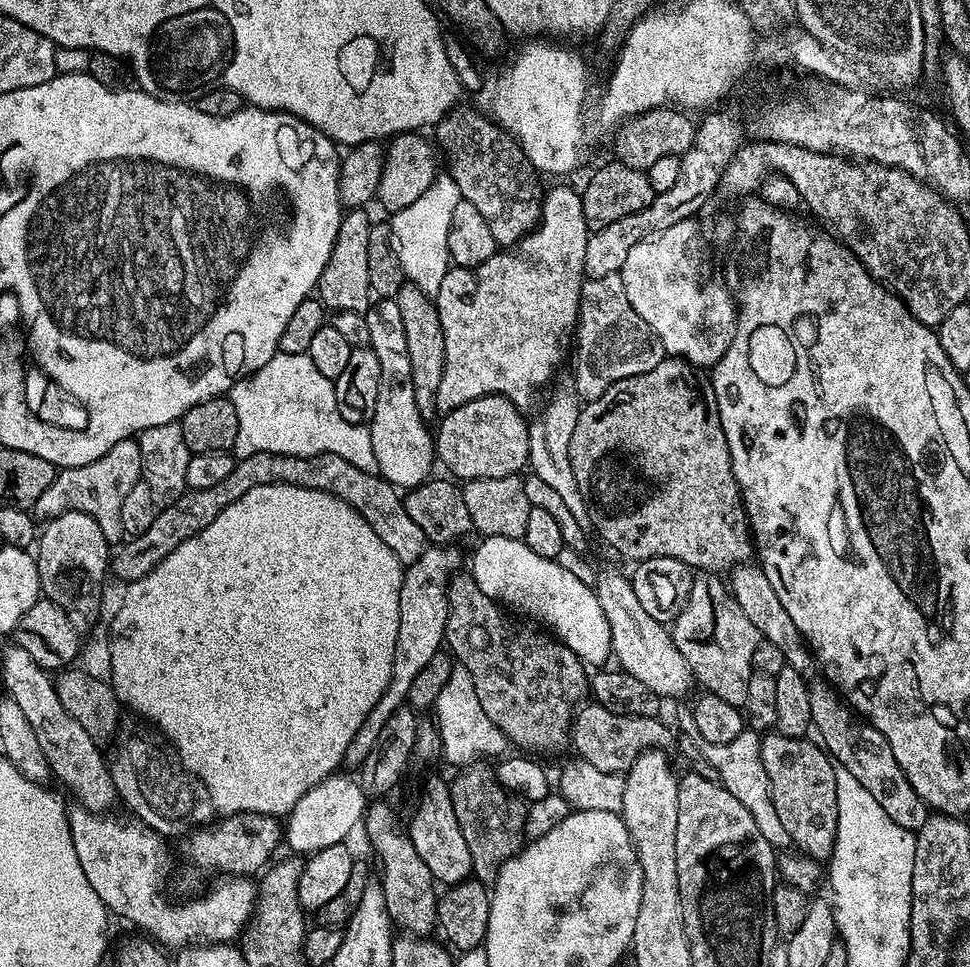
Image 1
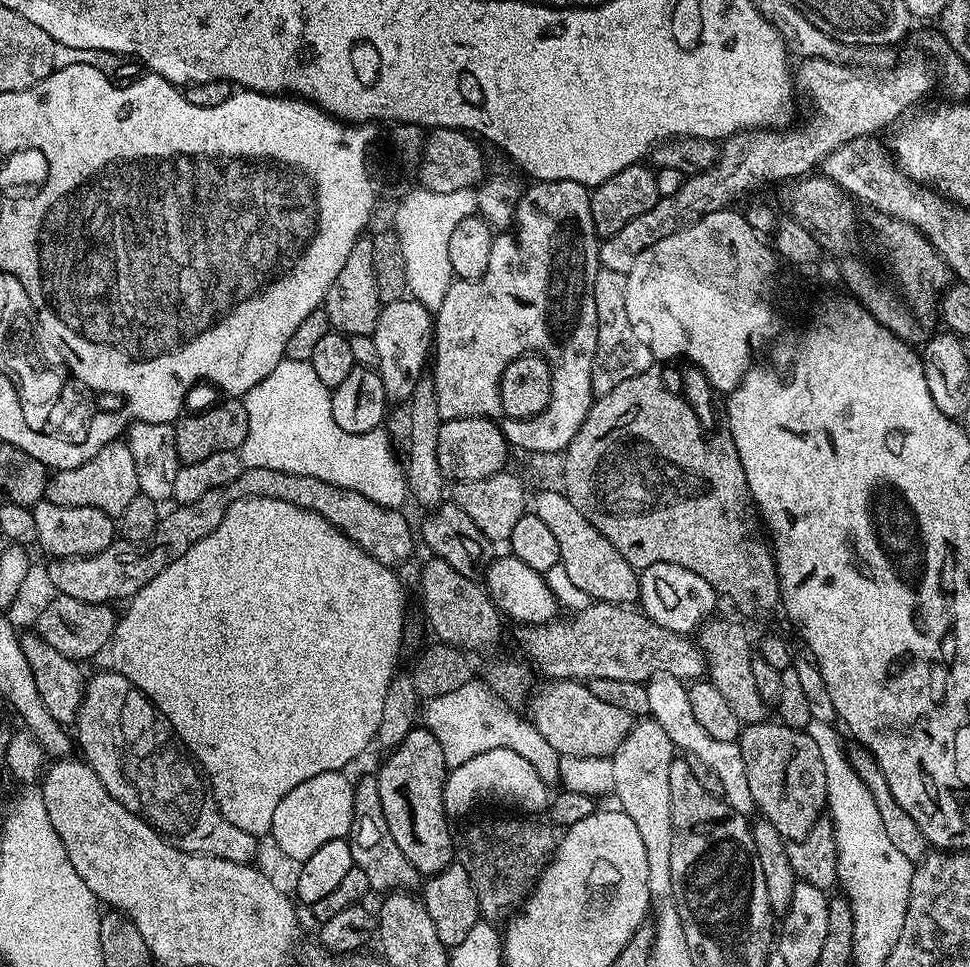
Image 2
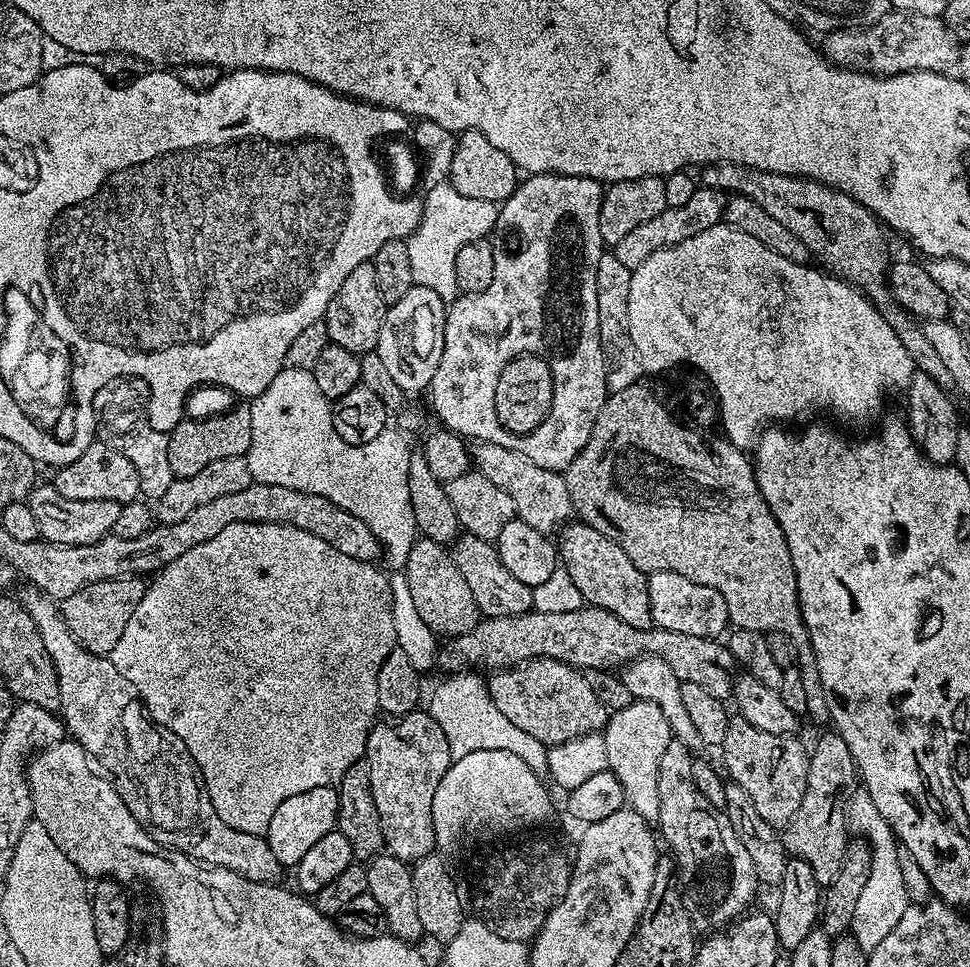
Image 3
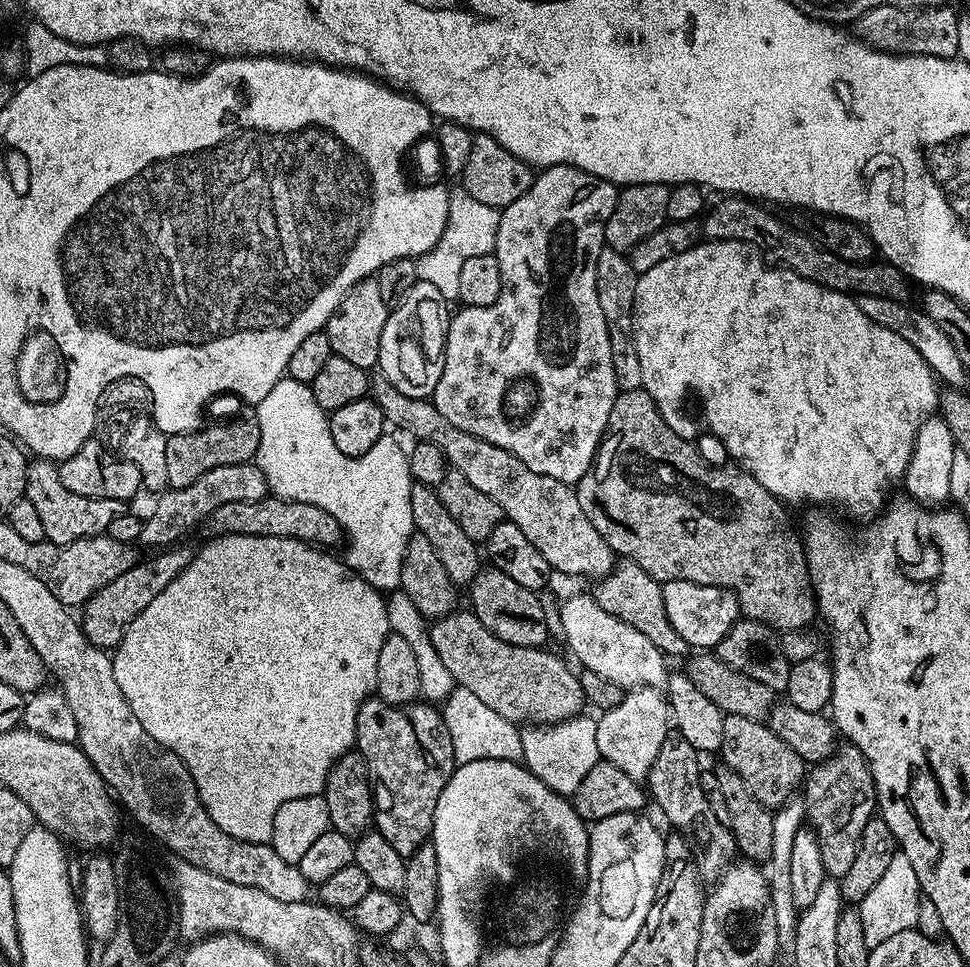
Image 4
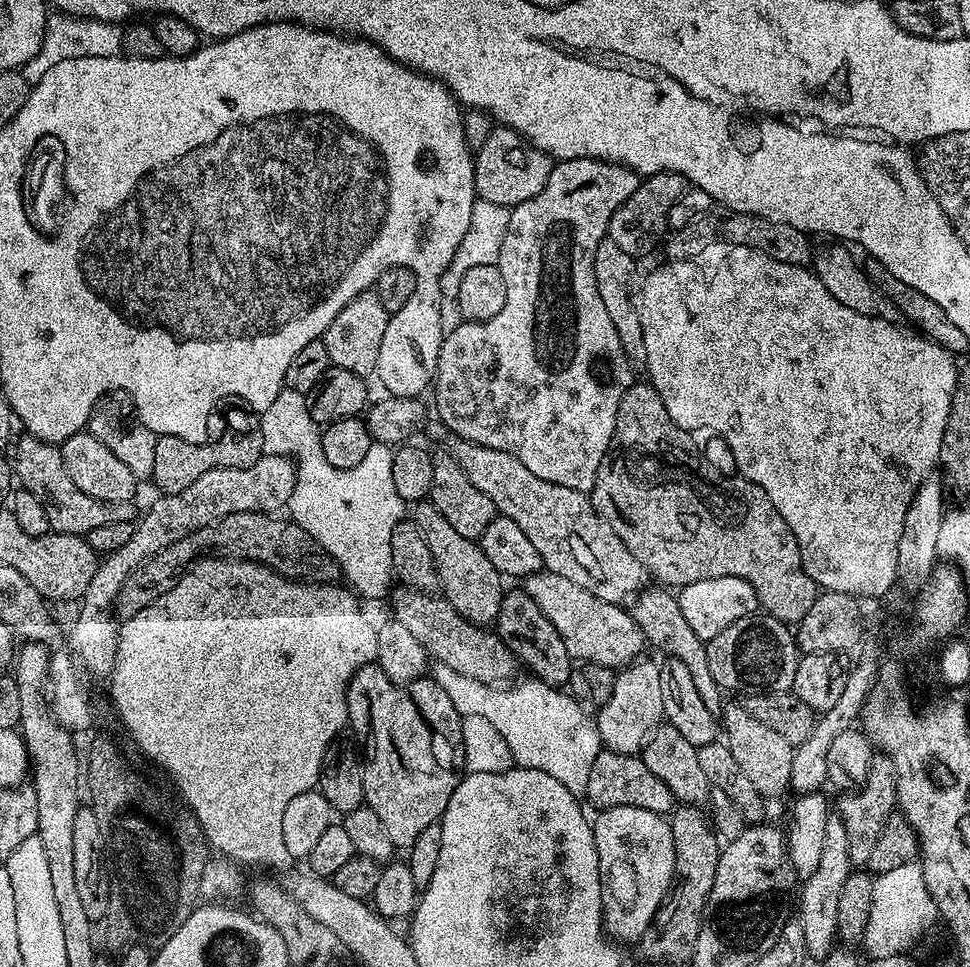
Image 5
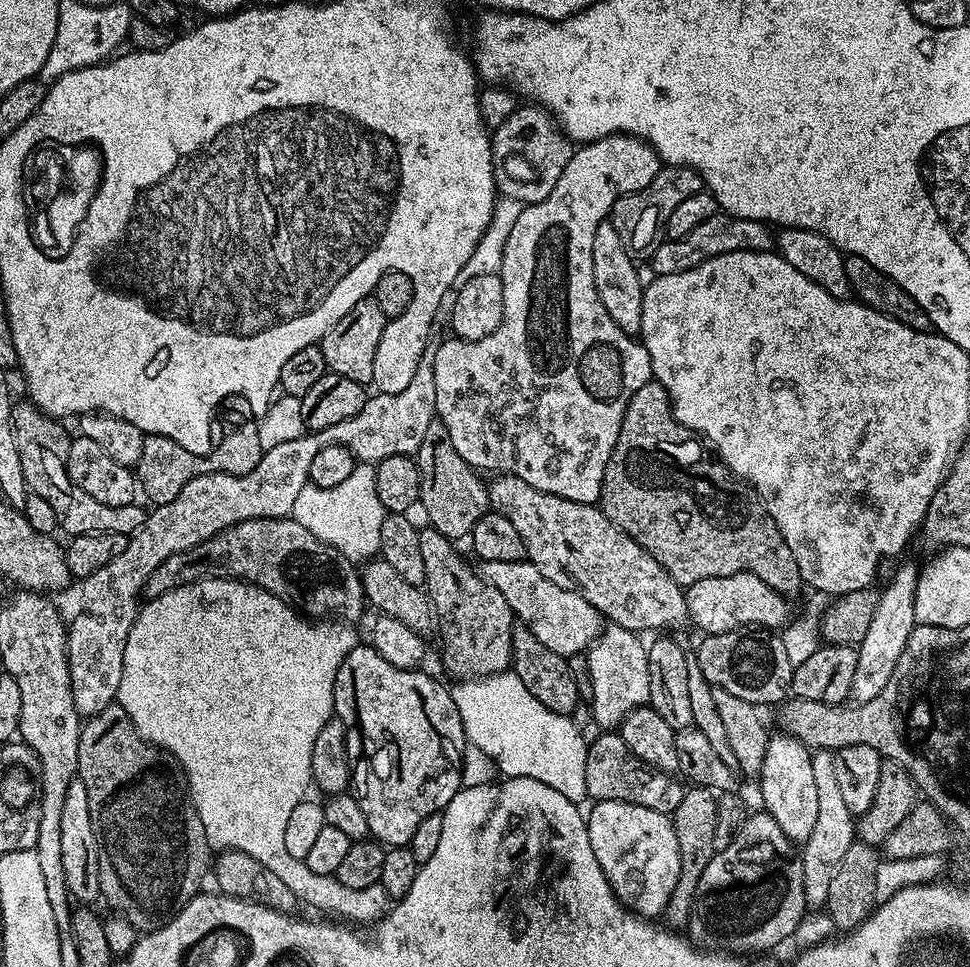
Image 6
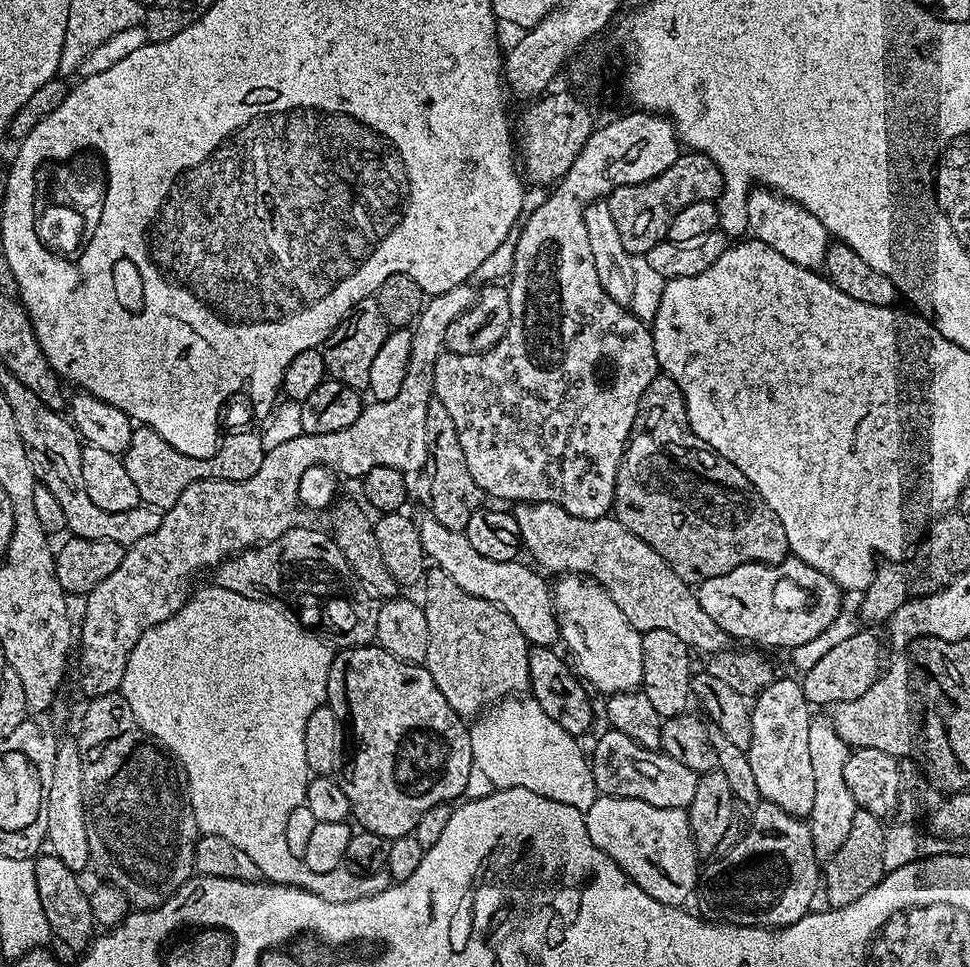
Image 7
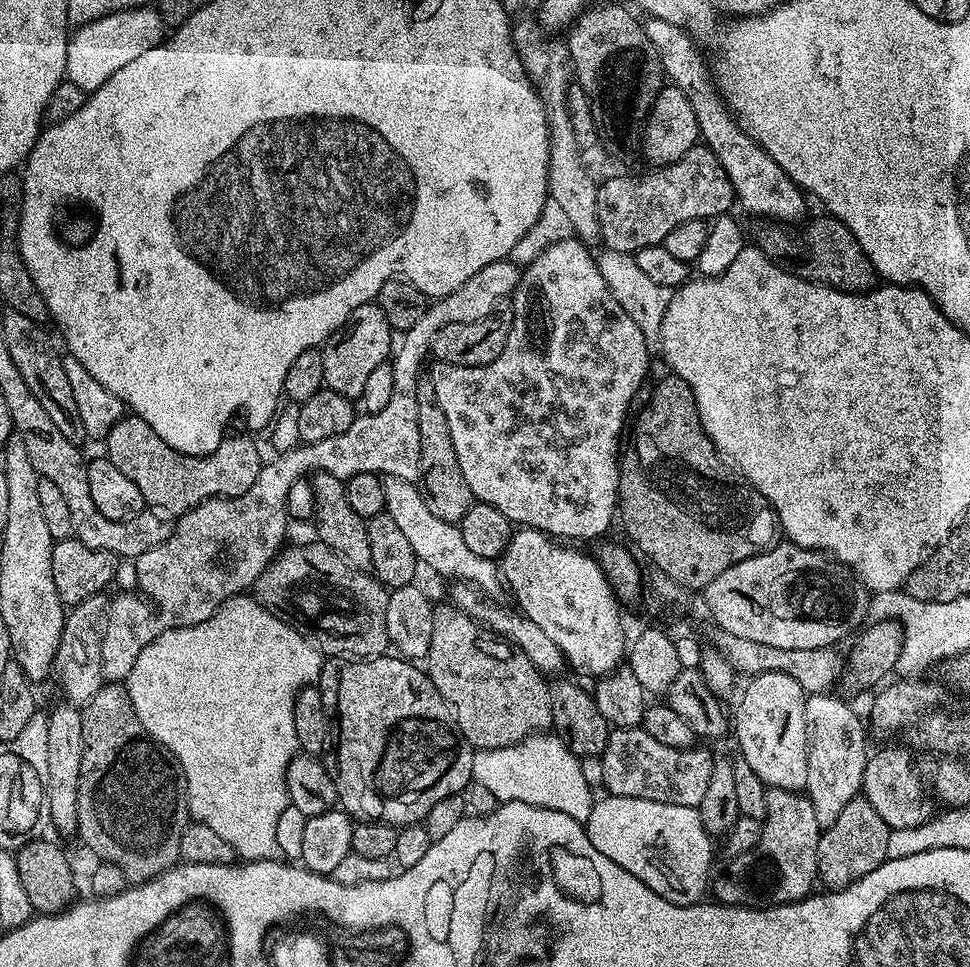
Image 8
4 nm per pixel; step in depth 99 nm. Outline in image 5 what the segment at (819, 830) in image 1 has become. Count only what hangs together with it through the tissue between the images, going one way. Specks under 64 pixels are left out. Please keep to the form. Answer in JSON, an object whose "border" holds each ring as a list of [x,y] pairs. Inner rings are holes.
{"border":[[[732,704],[727,708],[728,705],[722,712],[722,740],[728,745],[730,754],[734,754],[734,762],[738,762],[742,774],[746,774],[762,798],[782,795],[789,789],[793,745],[787,744],[774,730],[762,726],[762,722],[758,722],[747,707],[739,708]]]}

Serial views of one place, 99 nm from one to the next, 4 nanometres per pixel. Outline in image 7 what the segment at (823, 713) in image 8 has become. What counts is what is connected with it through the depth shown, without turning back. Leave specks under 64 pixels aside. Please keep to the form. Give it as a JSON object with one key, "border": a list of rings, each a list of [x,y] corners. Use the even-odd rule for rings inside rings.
{"border":[[[813,719],[810,726],[810,763],[814,770],[814,810],[806,818],[808,829],[812,835],[816,858],[826,862],[846,842],[850,835],[850,825],[854,823],[857,806],[854,794],[846,787],[846,758],[850,749],[834,730],[831,719]]]}

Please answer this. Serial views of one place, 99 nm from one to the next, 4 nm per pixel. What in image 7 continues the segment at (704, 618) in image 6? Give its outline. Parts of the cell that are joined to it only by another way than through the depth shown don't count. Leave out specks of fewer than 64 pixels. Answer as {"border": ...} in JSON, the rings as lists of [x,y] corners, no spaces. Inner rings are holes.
{"border":[[[791,554],[786,557],[780,564],[740,564],[734,570],[730,570],[726,574],[718,574],[718,578],[706,578],[695,589],[698,602],[702,606],[702,610],[706,610],[706,614],[710,614],[710,618],[714,618],[714,622],[718,622],[718,626],[722,626],[722,630],[726,630],[726,634],[730,638],[738,639],[740,642],[748,642],[744,640],[753,640],[761,649],[764,648],[785,648],[791,650],[797,648],[802,642],[810,642],[810,638],[814,638],[817,634],[822,634],[822,630],[826,630],[826,626],[830,626],[830,622],[834,622],[834,618],[838,618],[842,611],[840,605],[840,596],[842,597],[841,588],[830,578],[826,578],[826,574],[822,574],[818,570],[814,570],[812,566],[806,566],[806,562],[802,562],[798,557]]]}

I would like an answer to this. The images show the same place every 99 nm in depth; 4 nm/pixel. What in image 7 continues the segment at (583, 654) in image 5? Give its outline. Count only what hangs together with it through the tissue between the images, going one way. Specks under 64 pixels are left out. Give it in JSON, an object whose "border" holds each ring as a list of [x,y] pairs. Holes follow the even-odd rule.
{"border":[[[426,516],[420,520],[417,528],[419,540],[422,542],[425,557],[433,562],[435,567],[442,569],[453,578],[458,586],[468,594],[478,598],[486,598],[500,608],[506,610],[518,625],[518,630],[527,638],[533,647],[551,647],[559,639],[559,624],[551,605],[551,587],[537,569],[522,564],[520,560],[510,562],[491,561],[483,558],[478,550],[469,545],[469,539],[463,534],[449,530],[436,519]]]}

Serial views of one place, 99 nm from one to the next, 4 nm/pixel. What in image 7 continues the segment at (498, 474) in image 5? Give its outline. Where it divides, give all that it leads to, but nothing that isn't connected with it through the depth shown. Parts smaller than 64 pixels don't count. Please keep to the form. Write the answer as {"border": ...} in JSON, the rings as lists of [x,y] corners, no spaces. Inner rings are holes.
{"border":[[[553,503],[516,504],[512,513],[518,522],[521,545],[541,564],[536,563],[545,573],[575,574],[598,581],[610,594],[610,598],[614,598],[614,606],[618,606],[618,610],[626,614],[626,622],[630,622],[630,626],[637,628],[641,634],[650,630],[670,630],[670,634],[678,634],[678,638],[682,638],[689,649],[697,653],[704,652],[703,654],[722,652],[729,647],[730,637],[726,630],[722,630],[722,626],[718,626],[718,622],[714,622],[714,618],[710,618],[706,610],[702,610],[693,585],[678,578],[678,574],[670,570],[662,554],[646,546],[646,542],[642,542],[638,534],[630,534],[630,530],[626,530],[626,526],[622,526],[615,515],[609,514],[593,520],[578,518]]]}

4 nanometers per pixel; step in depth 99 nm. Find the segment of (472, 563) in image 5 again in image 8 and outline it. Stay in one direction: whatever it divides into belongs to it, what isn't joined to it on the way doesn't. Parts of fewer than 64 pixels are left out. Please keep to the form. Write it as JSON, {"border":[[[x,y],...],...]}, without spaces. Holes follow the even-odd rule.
{"border":[[[451,602],[437,603],[434,614],[434,635],[430,638],[430,650],[426,671],[430,682],[452,710],[456,728],[464,735],[464,741],[473,749],[508,747],[535,733],[552,728],[549,681],[521,652],[516,651],[507,640],[499,637],[489,628],[467,616],[461,608]]]}

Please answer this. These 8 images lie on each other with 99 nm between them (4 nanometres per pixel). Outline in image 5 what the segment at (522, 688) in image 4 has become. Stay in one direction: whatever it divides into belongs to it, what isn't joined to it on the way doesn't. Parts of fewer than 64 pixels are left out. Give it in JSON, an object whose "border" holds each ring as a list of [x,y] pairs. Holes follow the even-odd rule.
{"border":[[[396,586],[391,589],[391,600],[391,615],[398,622],[402,622],[402,626],[406,626],[406,630],[410,630],[410,634],[414,634],[418,642],[422,642],[422,646],[435,663],[450,666],[450,669],[456,670],[458,674],[486,684],[503,681],[503,676],[510,675],[512,667],[517,667],[516,657],[495,631],[464,620],[443,595]]]}

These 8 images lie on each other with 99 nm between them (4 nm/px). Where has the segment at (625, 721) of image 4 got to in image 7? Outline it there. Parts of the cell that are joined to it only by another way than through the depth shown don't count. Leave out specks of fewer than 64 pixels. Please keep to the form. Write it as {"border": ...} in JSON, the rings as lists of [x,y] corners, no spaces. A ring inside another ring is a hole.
{"border":[[[564,574],[557,580],[560,581],[554,584],[551,605],[559,624],[559,639],[572,651],[571,659],[574,664],[576,659],[579,675],[603,694],[639,689],[642,685],[641,632],[626,622],[626,614],[614,606],[614,598],[610,598],[598,581],[575,574]]]}

